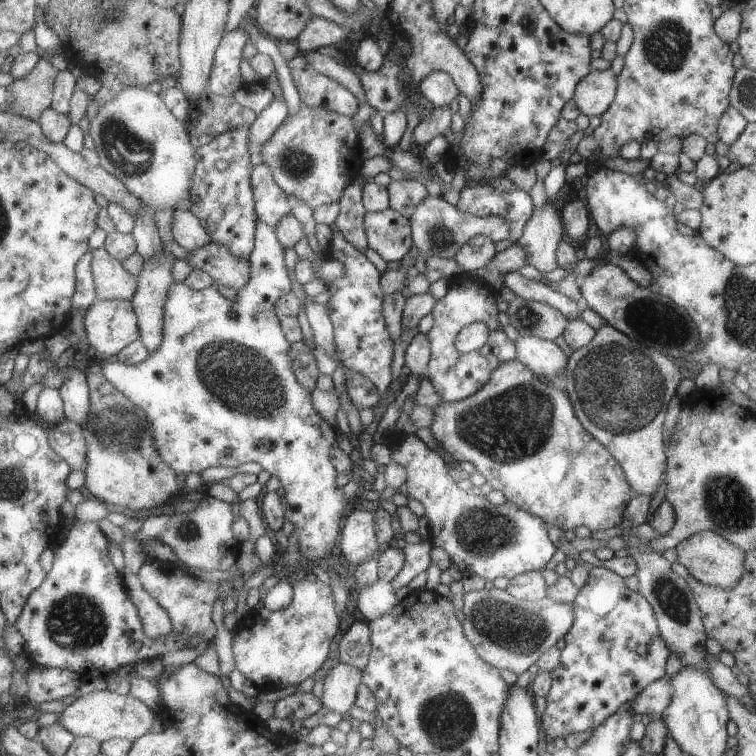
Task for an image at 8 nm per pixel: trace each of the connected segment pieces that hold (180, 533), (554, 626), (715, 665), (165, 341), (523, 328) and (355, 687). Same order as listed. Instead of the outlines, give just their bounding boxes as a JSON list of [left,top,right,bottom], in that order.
[[136,494,242,572],[460,587,574,675],[706,653,754,706],[104,220,353,564],[508,296,569,341],[324,661,365,718]]

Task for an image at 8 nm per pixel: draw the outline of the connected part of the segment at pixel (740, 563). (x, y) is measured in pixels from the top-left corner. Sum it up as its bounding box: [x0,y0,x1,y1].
[675,532,745,589]

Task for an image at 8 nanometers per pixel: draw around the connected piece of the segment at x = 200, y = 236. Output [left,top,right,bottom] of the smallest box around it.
[172,207,213,253]

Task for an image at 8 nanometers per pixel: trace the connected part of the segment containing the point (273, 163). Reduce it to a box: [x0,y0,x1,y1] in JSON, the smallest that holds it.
[264,103,364,210]

